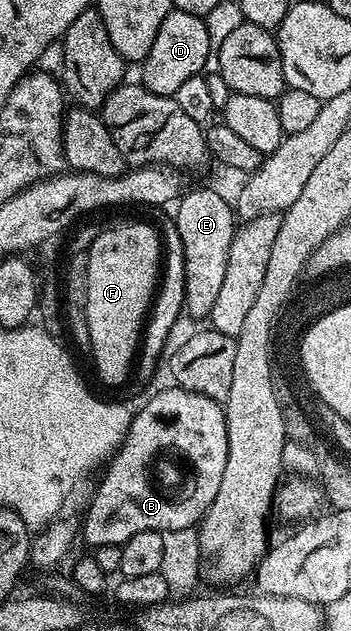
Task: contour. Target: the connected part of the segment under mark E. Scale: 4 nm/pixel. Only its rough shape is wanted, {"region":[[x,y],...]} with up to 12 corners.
{"region":[[209,188],[176,205],[185,307],[208,317],[223,290],[235,208]]}

